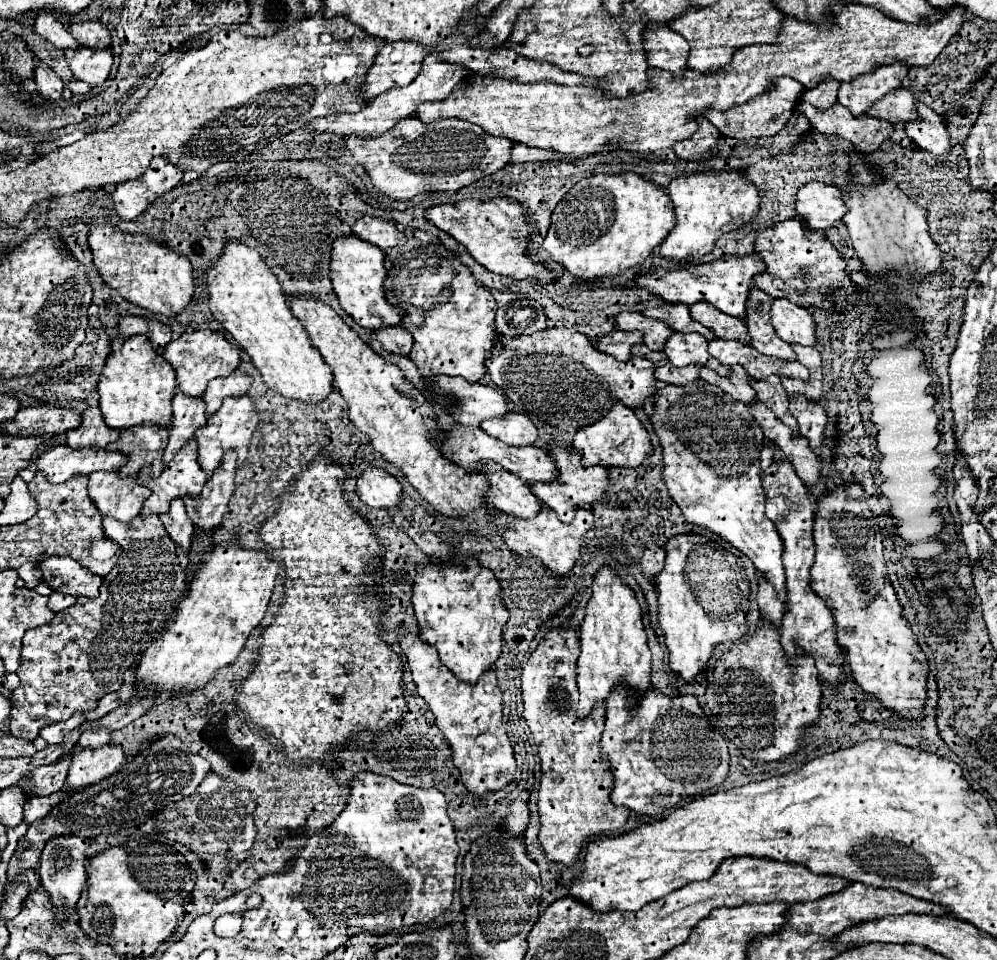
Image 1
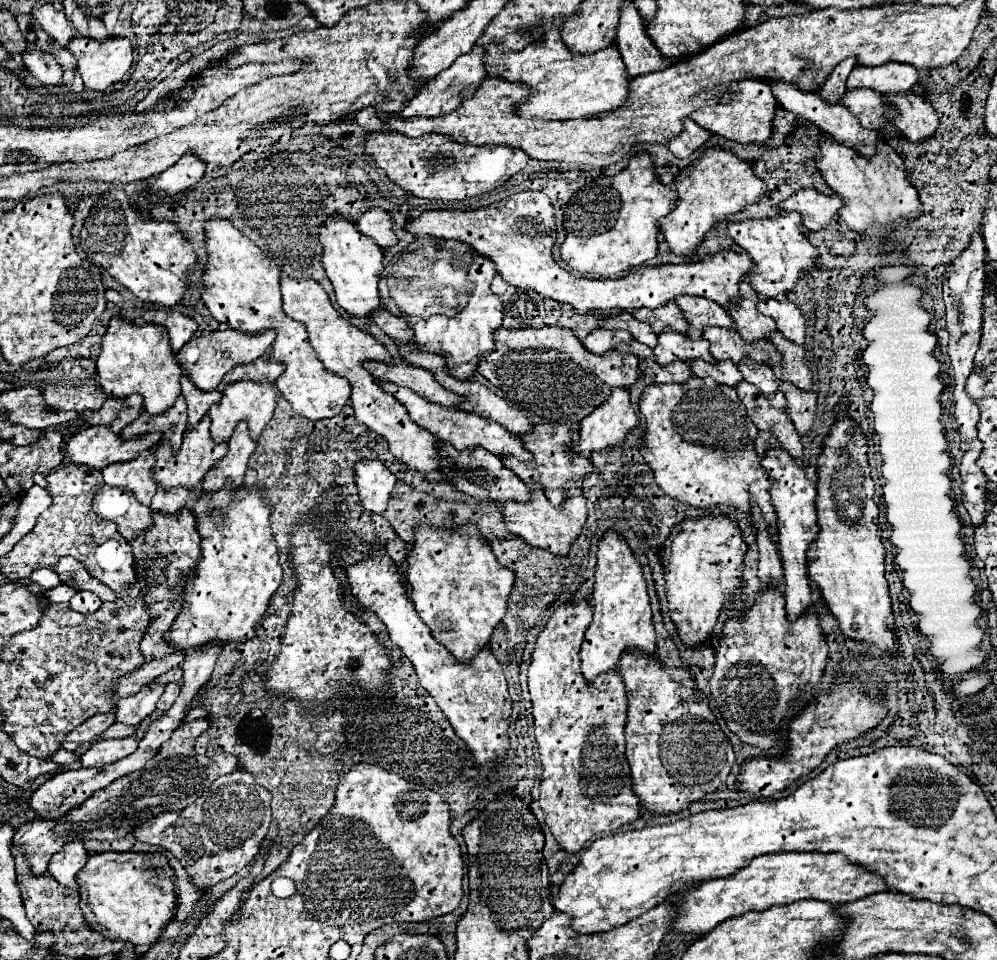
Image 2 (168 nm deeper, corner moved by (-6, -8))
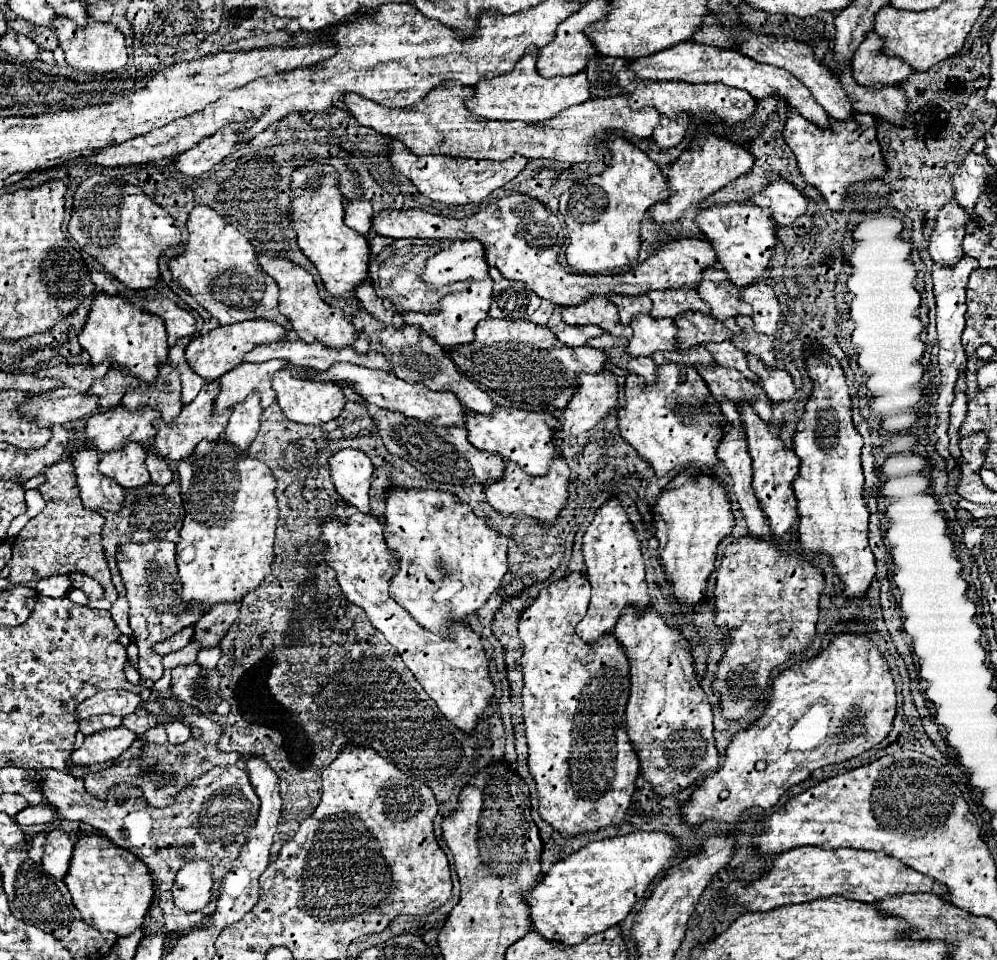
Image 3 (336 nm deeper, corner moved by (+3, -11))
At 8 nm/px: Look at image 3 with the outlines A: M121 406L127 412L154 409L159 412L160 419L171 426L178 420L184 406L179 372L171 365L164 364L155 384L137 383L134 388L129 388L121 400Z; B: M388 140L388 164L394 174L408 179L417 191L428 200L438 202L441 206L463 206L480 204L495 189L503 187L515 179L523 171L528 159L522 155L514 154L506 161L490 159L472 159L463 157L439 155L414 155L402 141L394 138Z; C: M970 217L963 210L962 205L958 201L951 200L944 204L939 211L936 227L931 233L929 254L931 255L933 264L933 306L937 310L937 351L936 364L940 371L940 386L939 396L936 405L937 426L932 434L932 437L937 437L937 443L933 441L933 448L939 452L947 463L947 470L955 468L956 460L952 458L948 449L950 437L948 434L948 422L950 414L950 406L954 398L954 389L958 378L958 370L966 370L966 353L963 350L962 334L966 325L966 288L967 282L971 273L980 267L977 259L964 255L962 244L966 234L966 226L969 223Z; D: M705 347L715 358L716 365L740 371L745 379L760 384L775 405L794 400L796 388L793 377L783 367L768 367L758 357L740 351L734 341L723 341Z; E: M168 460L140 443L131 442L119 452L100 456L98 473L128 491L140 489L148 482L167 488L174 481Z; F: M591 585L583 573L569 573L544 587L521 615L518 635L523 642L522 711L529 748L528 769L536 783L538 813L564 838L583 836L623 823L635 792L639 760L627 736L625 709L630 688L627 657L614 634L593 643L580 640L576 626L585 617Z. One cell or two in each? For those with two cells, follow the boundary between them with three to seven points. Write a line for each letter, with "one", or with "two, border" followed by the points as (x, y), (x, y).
A: one
B: one
C: two, border (964, 255), (956, 264), (949, 267), (934, 264)
D: two, border (746, 354), (748, 367), (760, 383)
E: two, border (147, 448), (144, 463), (150, 481)
F: one

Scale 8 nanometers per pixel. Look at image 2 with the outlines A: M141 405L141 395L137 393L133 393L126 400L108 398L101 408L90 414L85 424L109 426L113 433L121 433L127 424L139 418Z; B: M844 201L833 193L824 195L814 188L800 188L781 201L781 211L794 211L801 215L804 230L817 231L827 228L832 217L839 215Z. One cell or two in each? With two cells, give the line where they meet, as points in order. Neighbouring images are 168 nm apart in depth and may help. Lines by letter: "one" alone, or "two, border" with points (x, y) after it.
A: one
B: one

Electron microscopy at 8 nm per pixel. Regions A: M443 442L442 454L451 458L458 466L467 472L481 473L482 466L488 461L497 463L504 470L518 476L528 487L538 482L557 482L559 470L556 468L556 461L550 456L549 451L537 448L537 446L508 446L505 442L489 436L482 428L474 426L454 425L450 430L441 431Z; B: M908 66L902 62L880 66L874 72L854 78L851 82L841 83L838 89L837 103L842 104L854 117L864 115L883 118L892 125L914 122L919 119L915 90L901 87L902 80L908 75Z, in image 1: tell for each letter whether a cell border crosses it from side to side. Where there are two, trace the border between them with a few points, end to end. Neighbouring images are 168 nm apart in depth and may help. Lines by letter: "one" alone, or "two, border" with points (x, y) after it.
A: one
B: two, border (900, 87), (892, 89), (878, 99), (865, 112), (866, 114)

